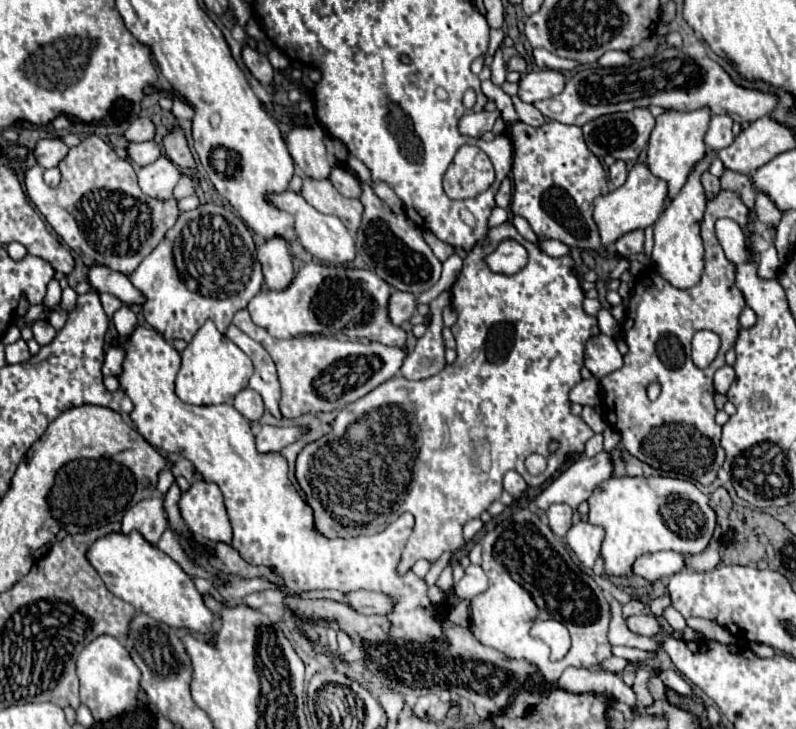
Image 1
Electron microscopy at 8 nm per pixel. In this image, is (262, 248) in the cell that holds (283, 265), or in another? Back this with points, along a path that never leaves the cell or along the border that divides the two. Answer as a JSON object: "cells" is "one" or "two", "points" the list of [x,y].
{"cells":"one","points":[[274,256]]}

